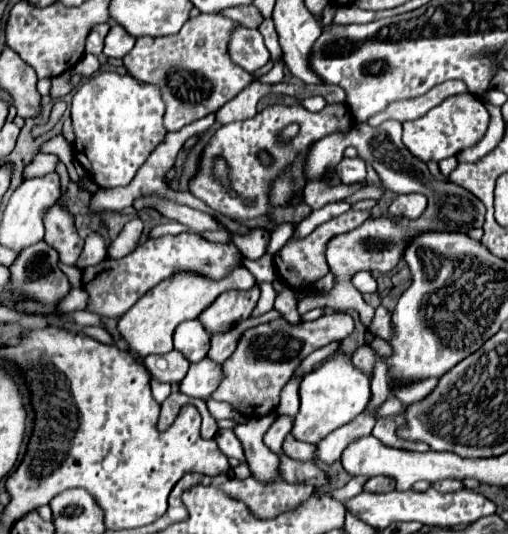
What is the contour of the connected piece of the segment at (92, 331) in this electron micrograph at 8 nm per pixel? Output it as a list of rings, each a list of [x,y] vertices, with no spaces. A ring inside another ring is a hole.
[[[85,327],[83,333],[89,335],[89,337],[93,337],[93,339],[97,339],[97,341],[101,341],[101,343],[113,343],[111,337],[109,337],[109,333],[103,327]]]

